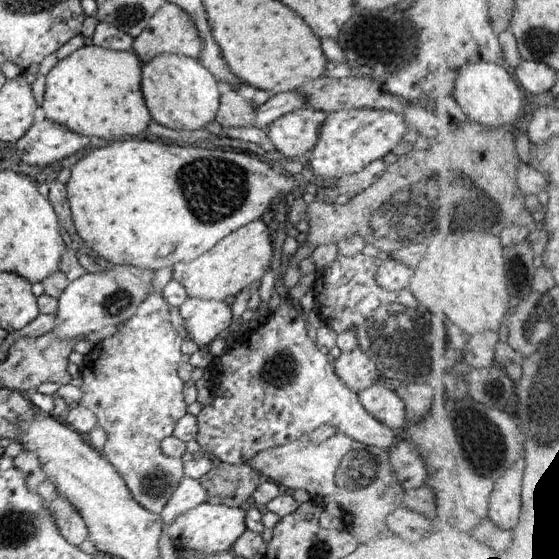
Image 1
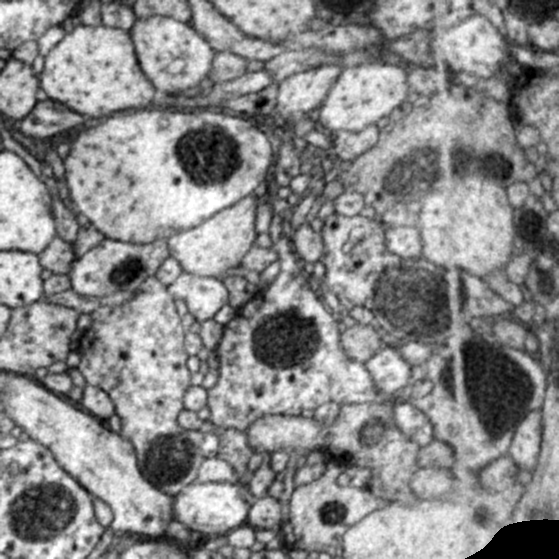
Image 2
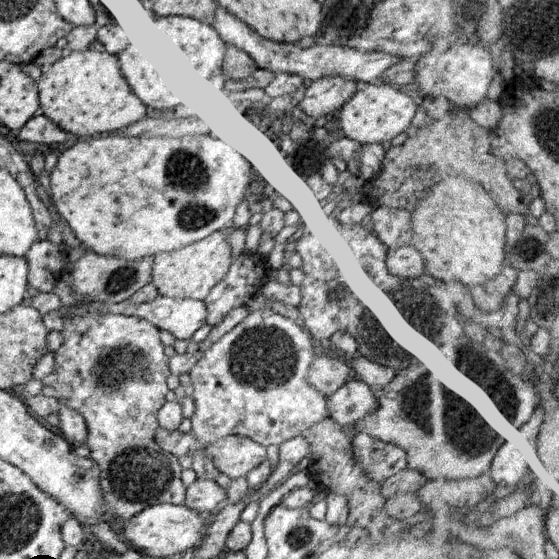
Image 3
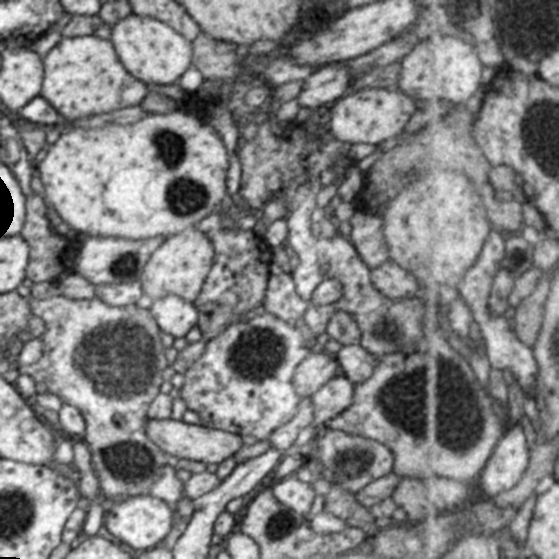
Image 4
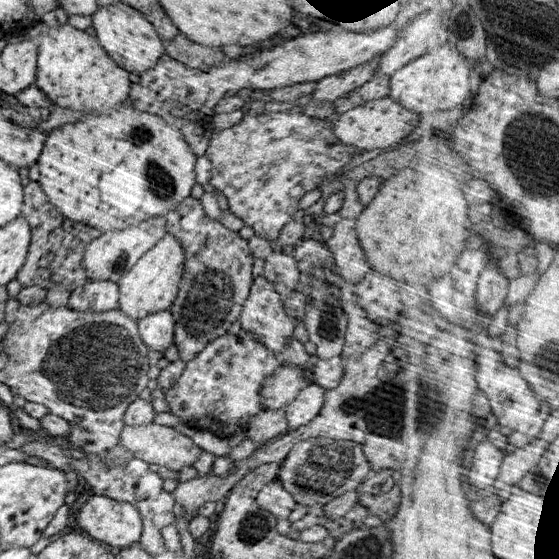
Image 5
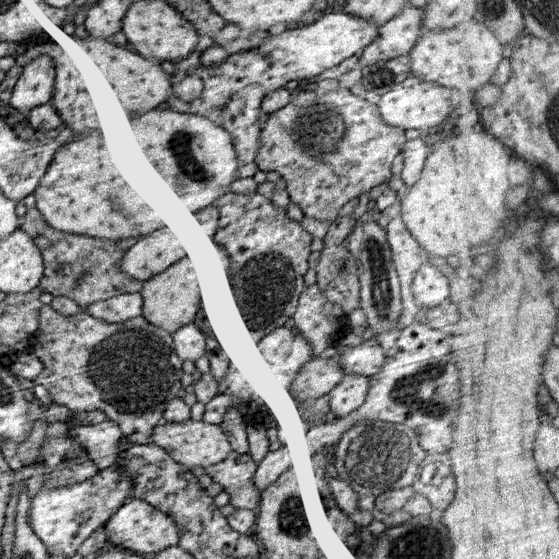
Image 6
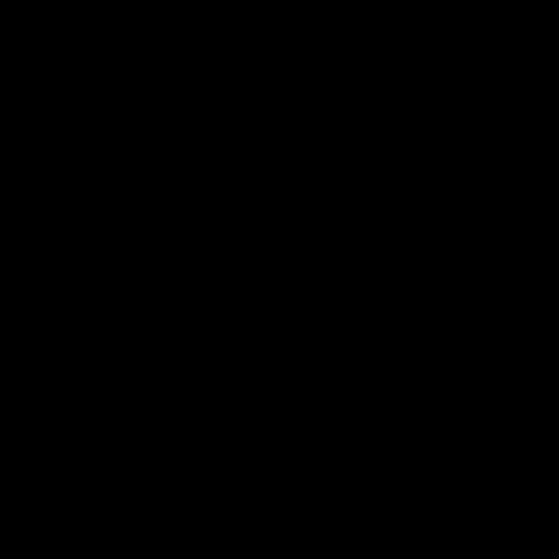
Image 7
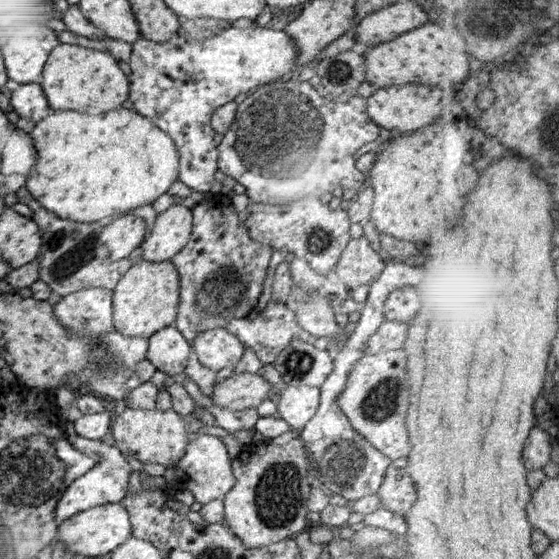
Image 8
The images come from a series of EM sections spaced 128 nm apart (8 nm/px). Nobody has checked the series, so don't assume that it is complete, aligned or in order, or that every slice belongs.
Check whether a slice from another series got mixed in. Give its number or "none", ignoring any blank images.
none

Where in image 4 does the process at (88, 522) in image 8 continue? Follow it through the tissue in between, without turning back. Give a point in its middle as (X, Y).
(142, 523)

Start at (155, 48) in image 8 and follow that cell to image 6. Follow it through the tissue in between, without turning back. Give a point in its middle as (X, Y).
(231, 96)

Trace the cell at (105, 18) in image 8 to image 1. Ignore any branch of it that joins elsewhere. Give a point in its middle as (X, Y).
(181, 94)

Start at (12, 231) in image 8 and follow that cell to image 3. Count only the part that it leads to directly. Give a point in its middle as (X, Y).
(0, 282)

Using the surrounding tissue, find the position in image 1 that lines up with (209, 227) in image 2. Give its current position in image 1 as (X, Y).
(208, 257)

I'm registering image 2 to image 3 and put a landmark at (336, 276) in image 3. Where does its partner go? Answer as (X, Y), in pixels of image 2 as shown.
(349, 252)

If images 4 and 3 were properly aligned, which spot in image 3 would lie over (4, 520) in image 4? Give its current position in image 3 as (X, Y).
(4, 530)

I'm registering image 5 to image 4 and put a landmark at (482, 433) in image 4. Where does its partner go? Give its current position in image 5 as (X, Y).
(458, 440)

